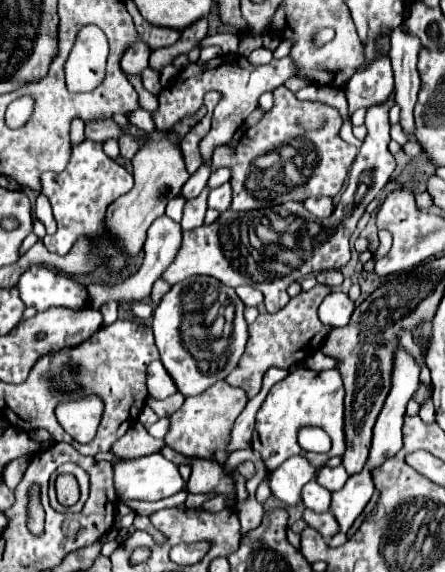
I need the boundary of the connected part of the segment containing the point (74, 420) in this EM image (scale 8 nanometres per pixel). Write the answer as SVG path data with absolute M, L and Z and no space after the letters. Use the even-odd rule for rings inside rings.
M81 397L75 403L63 403L57 407L57 419L63 429L79 443L89 443L97 431L103 403L97 397Z

